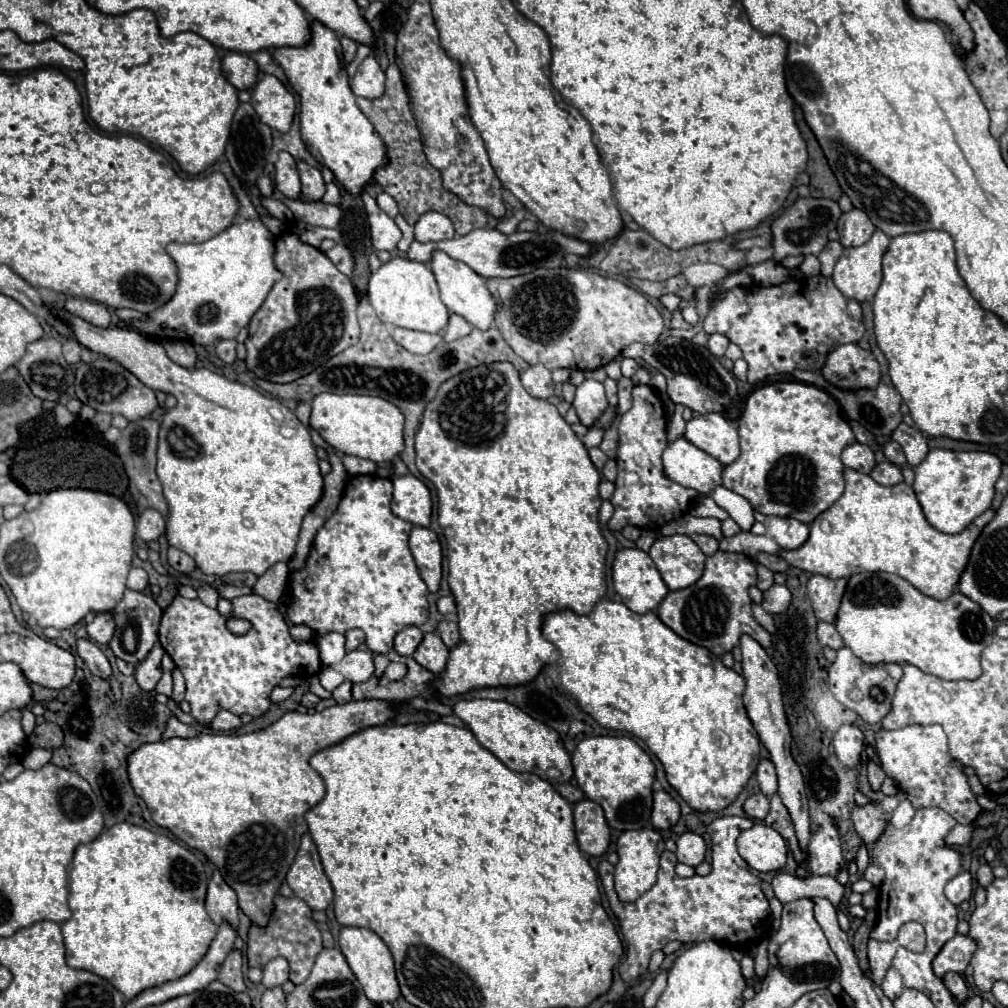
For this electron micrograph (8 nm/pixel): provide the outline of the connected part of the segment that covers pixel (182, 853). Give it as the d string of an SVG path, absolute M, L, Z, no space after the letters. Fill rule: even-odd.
M118 823L102 831L92 843L78 845L72 859L68 895L72 917L62 923L66 963L72 969L84 969L104 977L126 999L184 977L206 955L218 931L218 925L214 925L204 909L206 885L208 877L202 861L166 835L156 835L128 823Z

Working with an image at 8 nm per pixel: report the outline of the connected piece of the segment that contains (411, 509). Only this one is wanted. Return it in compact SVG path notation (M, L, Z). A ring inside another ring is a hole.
M414 475L394 479L392 513L412 525L428 527L432 515L432 497L428 487Z

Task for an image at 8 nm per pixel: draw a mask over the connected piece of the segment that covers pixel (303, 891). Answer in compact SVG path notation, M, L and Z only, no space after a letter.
M310 835L302 837L300 849L286 875L286 881L290 889L296 893L296 897L304 899L304 903L308 903L312 910L326 910L332 903L334 889L322 869L318 849Z

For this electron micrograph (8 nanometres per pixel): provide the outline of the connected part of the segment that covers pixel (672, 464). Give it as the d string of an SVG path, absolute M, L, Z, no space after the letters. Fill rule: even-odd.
M686 437L670 441L662 453L662 461L666 475L682 487L692 487L698 493L708 495L720 485L722 465L702 449L694 447Z

